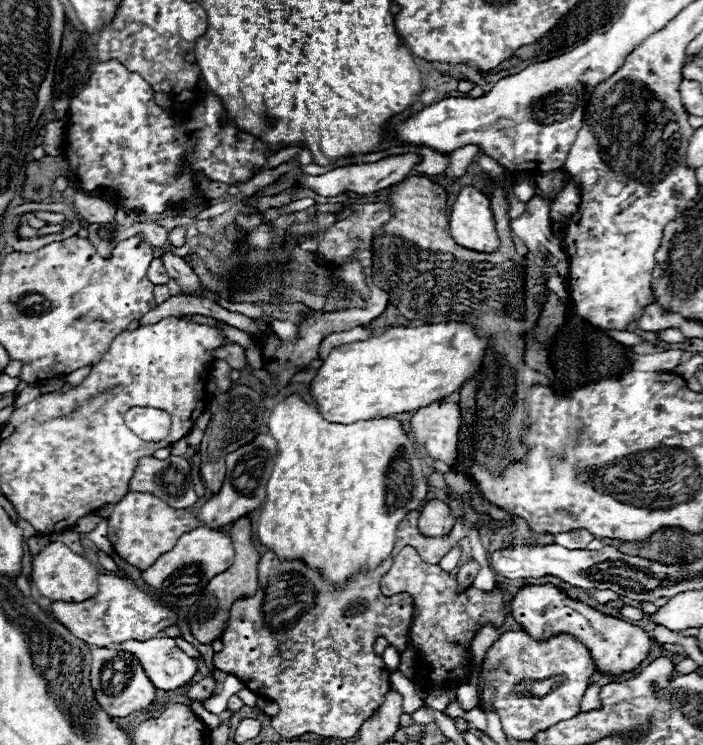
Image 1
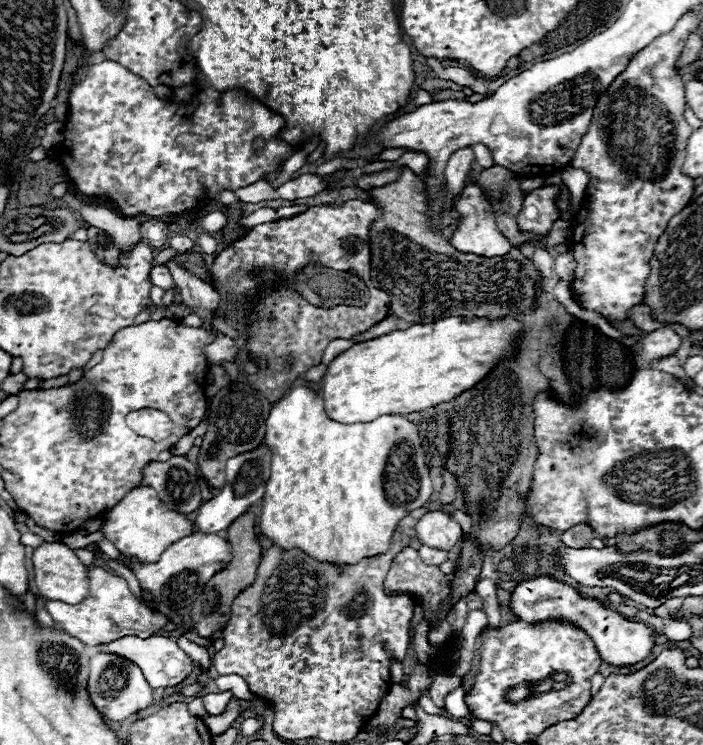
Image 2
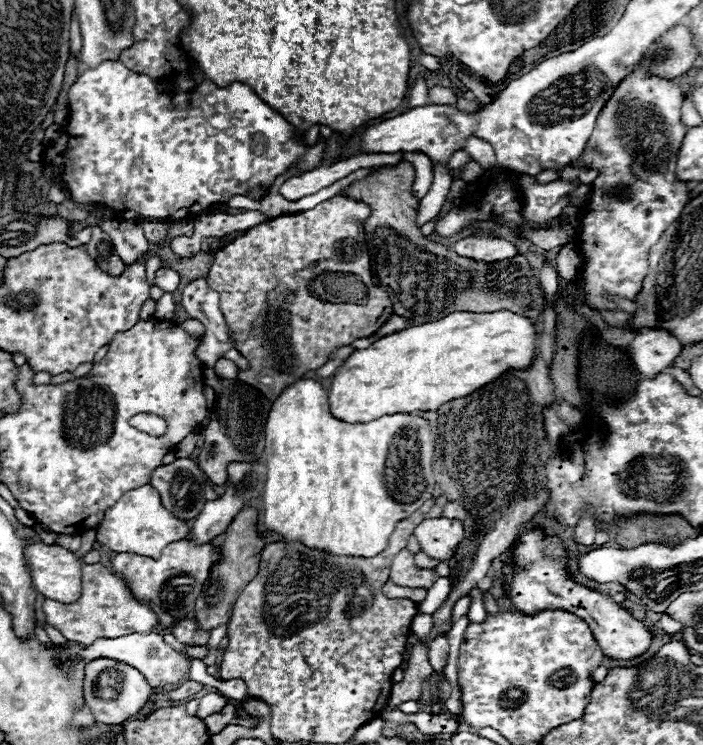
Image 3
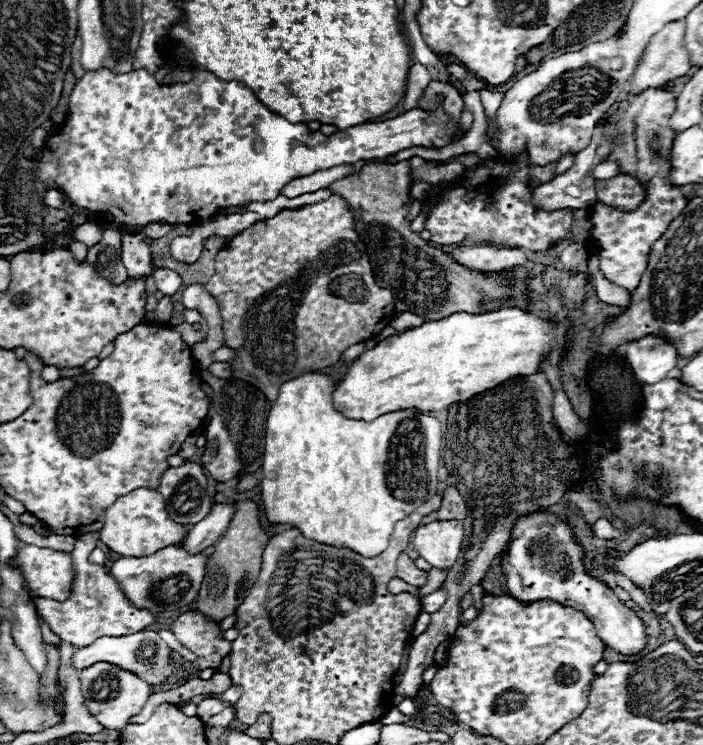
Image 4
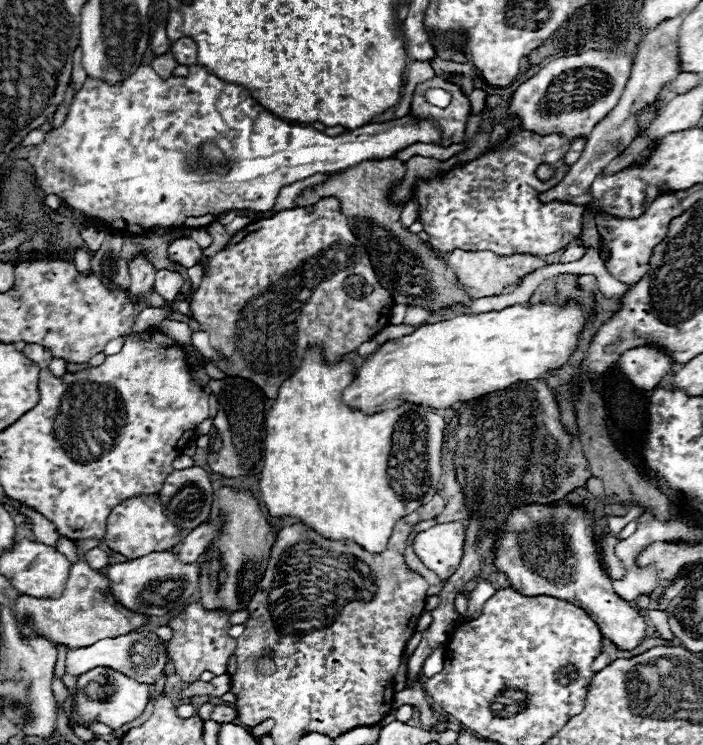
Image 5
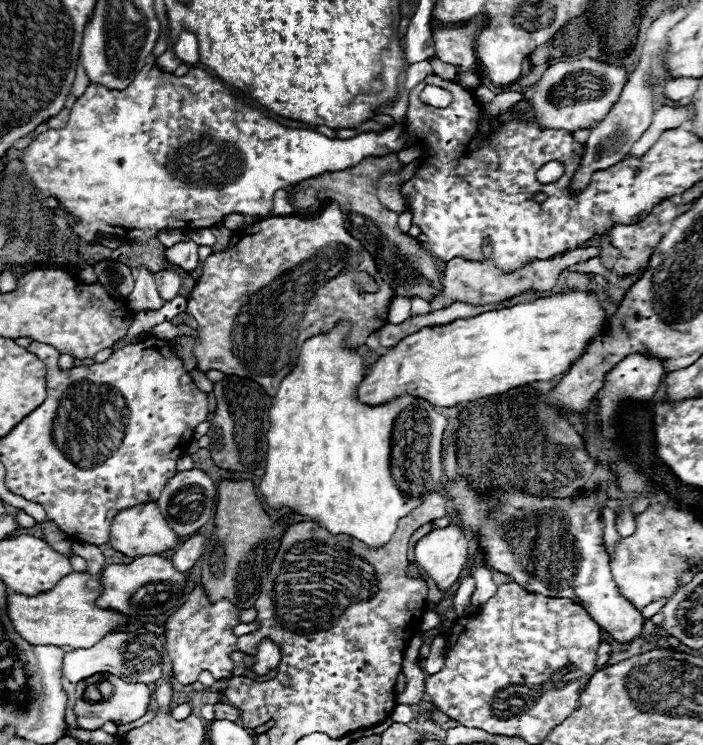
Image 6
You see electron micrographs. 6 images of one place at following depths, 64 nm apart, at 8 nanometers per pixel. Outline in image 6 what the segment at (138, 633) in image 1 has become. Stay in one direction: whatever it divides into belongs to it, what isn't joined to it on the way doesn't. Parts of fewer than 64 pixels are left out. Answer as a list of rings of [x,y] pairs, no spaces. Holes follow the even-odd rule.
[[[72,572],[66,578],[62,578],[54,590],[40,592],[38,596],[24,596],[18,592],[10,592],[10,596],[6,596],[8,616],[16,632],[30,644],[90,648],[98,640],[102,640],[106,634],[116,632],[120,630],[120,626],[130,624],[128,616],[114,610],[102,610],[94,604],[100,592],[102,592],[102,586],[96,576],[90,576],[88,572],[84,574]]]

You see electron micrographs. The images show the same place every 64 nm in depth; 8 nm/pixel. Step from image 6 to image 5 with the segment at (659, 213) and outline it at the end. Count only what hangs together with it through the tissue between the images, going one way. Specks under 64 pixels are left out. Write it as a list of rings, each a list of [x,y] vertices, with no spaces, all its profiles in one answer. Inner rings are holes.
[[[668,192],[668,194],[658,196],[658,198],[646,208],[646,212],[644,212],[640,218],[636,218],[636,220],[622,220],[622,218],[612,218],[612,216],[600,214],[600,216],[596,218],[596,222],[598,222],[598,232],[600,232],[602,240],[604,240],[604,244],[606,244],[606,246],[610,248],[610,252],[612,252],[610,260],[606,262],[608,272],[610,272],[616,280],[620,280],[620,282],[624,282],[624,284],[628,284],[628,286],[634,286],[634,284],[648,272],[648,260],[650,260],[650,256],[652,256],[652,250],[654,250],[656,244],[660,244],[660,242],[666,238],[666,232],[668,232],[668,226],[670,226],[672,218],[680,216],[682,212],[684,212],[684,210],[682,210],[682,206],[680,206],[680,200],[674,196],[674,192]]]

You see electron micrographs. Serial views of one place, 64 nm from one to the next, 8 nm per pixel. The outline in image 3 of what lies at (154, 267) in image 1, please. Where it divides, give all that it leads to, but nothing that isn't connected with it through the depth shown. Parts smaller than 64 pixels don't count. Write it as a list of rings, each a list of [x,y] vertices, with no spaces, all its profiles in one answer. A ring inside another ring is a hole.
[[[160,268],[156,272],[156,282],[154,284],[158,288],[162,288],[164,292],[174,292],[180,286],[180,276],[178,276],[178,272],[174,272],[170,268]]]

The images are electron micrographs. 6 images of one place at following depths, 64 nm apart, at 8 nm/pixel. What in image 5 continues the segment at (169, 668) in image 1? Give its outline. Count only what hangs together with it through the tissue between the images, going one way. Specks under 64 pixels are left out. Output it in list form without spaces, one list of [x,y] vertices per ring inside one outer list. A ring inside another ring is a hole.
[[[146,630],[122,634],[116,638],[104,638],[88,648],[76,648],[76,650],[68,652],[66,654],[66,670],[72,676],[80,676],[92,668],[102,666],[102,668],[114,668],[138,682],[154,684],[158,680],[158,672],[162,672],[162,668],[164,668],[164,662],[158,660],[156,666],[150,666],[150,642],[158,642],[158,636],[154,632],[146,632]]]

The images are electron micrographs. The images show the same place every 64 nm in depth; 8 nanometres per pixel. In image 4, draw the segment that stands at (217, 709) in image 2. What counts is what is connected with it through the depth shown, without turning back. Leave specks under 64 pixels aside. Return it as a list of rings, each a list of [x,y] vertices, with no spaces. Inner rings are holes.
[[[210,696],[210,698],[206,698],[206,700],[202,700],[202,702],[198,704],[198,718],[200,718],[202,722],[206,722],[210,716],[218,714],[224,706],[226,706],[226,704],[224,704],[218,696]]]

